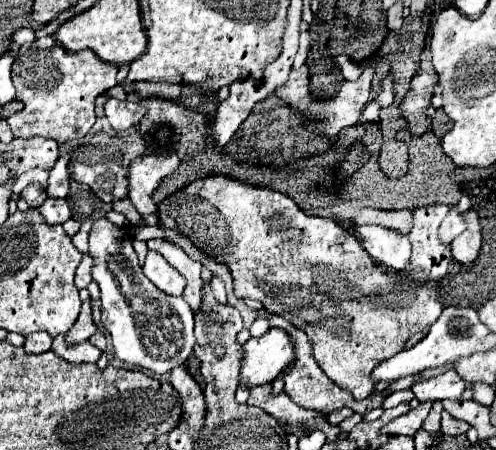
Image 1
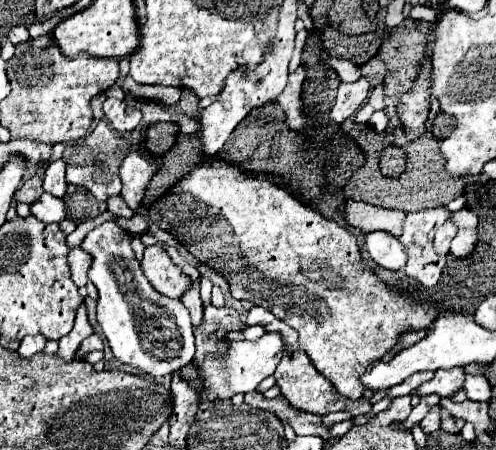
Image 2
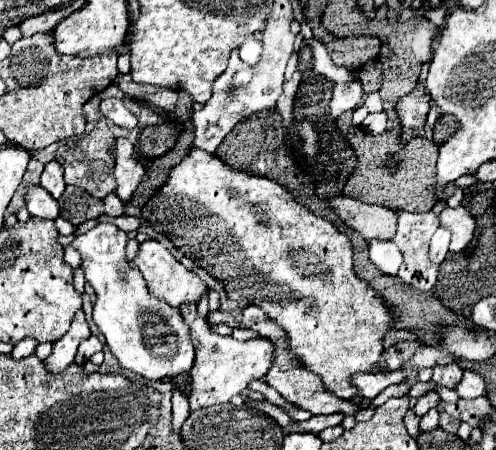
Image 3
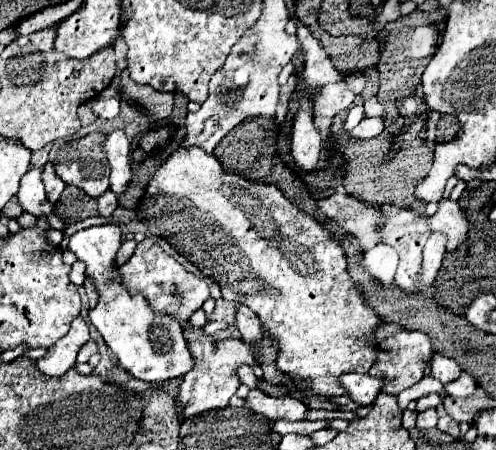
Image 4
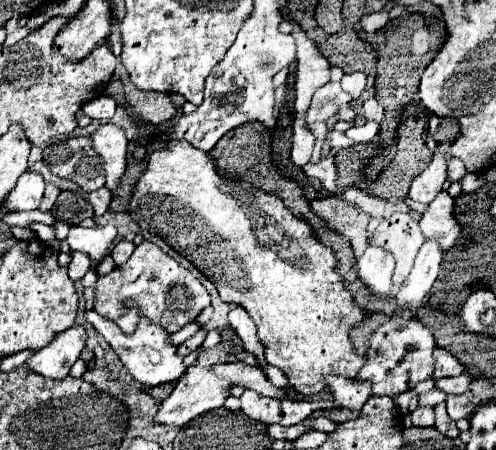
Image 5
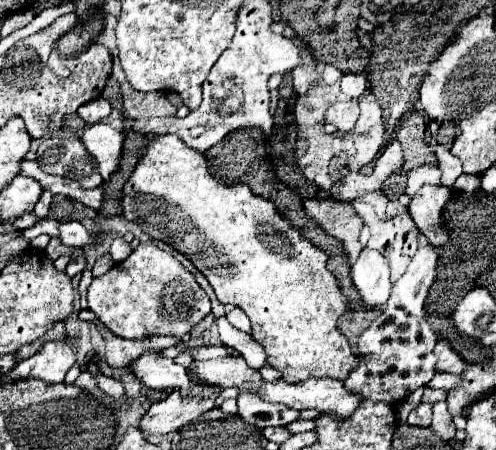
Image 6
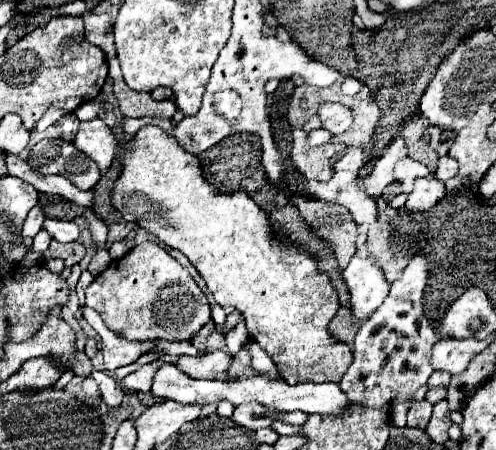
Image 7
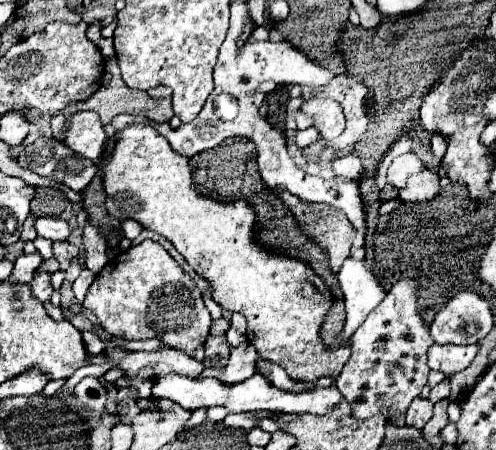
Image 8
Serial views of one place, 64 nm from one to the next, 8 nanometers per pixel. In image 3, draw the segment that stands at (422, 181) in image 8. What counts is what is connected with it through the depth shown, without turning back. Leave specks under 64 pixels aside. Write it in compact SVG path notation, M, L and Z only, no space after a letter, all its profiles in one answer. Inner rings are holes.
M446 206L440 214L438 214L440 226L448 228L452 232L452 242L450 242L450 252L460 252L466 248L466 244L472 240L474 236L474 218L462 208L450 208Z

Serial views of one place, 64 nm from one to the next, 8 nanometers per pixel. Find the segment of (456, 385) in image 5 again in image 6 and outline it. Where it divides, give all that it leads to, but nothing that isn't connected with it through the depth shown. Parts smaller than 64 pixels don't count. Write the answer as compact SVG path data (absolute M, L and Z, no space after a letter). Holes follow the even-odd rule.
M436 372L434 374L434 378L428 382L428 386L432 386L432 388L444 388L444 390L450 390L450 388L454 388L456 384L458 384L458 376L452 376L452 374L440 374L440 372Z

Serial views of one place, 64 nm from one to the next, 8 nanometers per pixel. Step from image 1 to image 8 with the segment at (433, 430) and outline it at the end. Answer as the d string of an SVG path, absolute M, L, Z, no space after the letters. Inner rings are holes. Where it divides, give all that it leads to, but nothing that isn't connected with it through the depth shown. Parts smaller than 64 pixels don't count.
M414 398L414 402L410 404L410 408L406 412L406 424L414 426L414 428L422 428L432 418L432 408L434 408L434 404L430 400Z

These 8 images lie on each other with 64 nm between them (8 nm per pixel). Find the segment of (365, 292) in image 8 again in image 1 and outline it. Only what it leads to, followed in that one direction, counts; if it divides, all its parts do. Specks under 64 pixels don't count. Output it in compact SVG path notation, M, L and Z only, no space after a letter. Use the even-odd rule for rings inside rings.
M354 226L364 250L380 264L392 270L404 270L410 258L408 238L380 226Z

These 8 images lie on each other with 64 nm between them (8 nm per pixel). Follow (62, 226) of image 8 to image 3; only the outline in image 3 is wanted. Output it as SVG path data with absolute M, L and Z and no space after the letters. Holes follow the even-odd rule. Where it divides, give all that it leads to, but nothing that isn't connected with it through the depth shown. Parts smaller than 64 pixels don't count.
M98 224L96 228L76 236L72 242L82 256L84 276L98 296L94 304L94 322L122 368L152 382L190 372L194 348L188 338L188 326L180 312L168 308L168 304L160 304L154 296L148 296L144 278L124 258L126 242L128 234L114 224Z

